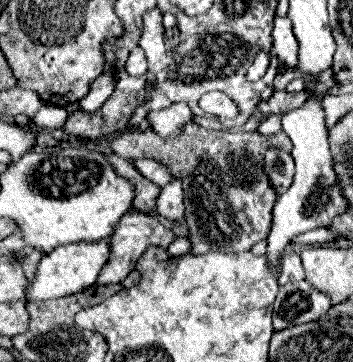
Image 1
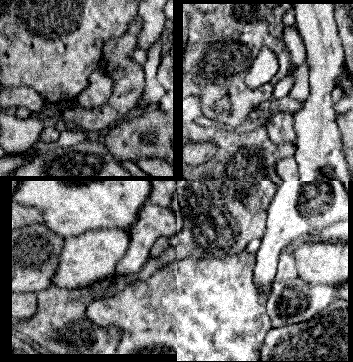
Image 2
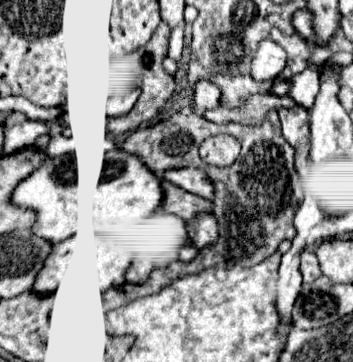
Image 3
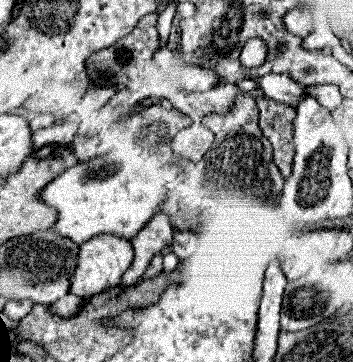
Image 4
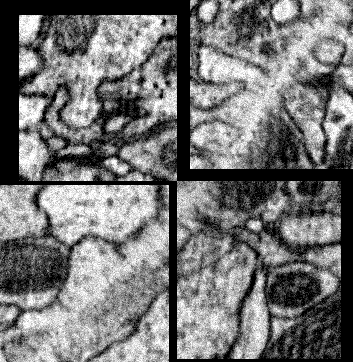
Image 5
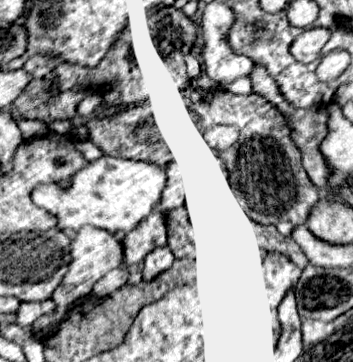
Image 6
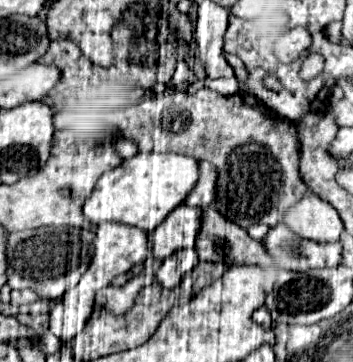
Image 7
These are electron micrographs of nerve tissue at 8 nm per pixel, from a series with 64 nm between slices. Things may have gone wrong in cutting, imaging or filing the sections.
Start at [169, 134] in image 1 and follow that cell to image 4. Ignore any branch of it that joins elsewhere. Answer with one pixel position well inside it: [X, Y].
[194, 79]

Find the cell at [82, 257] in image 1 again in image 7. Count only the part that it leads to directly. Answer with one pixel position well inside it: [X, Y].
[117, 248]

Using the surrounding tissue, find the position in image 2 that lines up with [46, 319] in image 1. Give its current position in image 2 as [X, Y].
[57, 311]

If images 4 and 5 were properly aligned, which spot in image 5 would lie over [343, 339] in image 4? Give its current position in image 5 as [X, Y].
[329, 327]

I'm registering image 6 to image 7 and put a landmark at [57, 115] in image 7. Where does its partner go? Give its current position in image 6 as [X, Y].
[30, 120]

